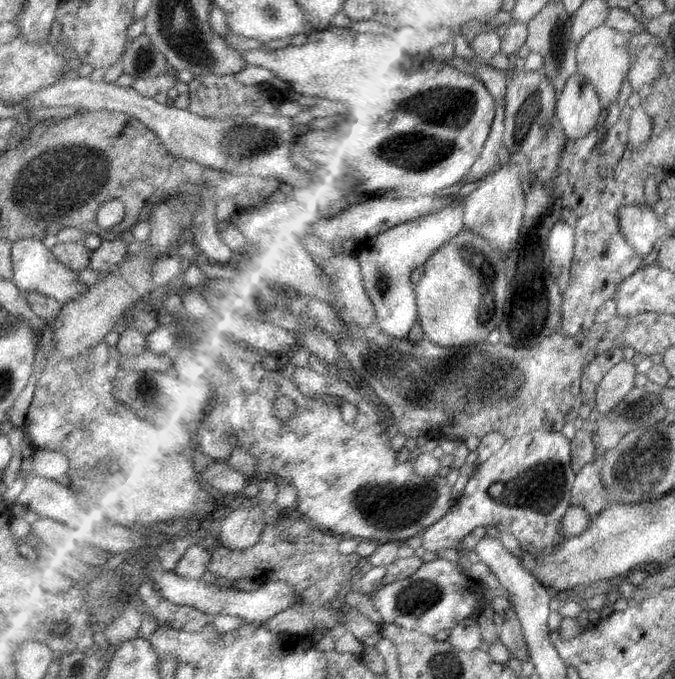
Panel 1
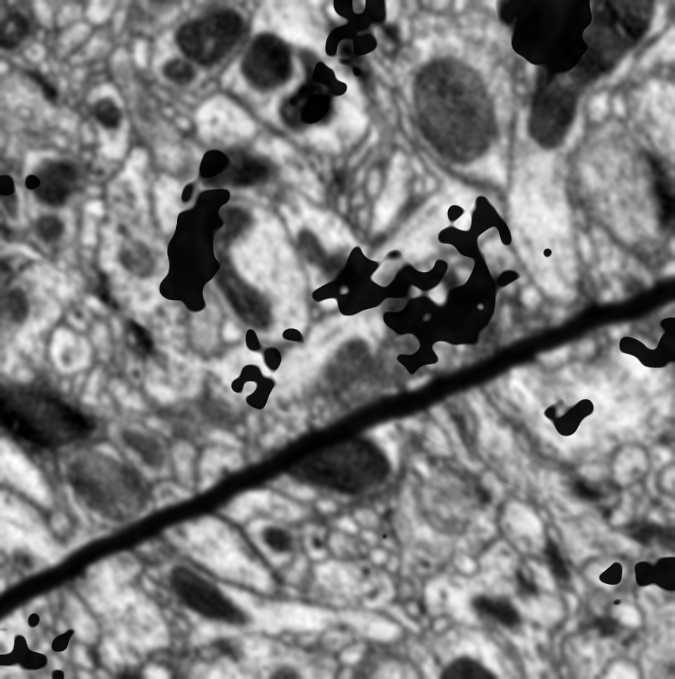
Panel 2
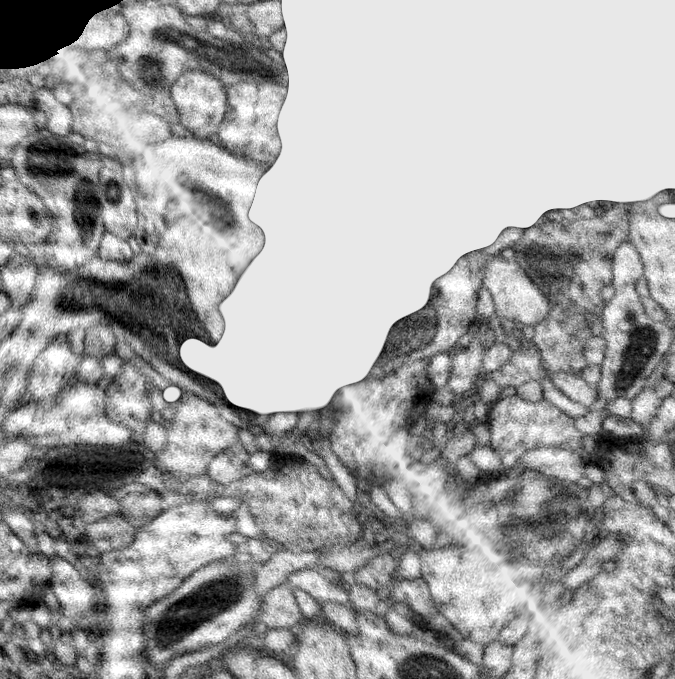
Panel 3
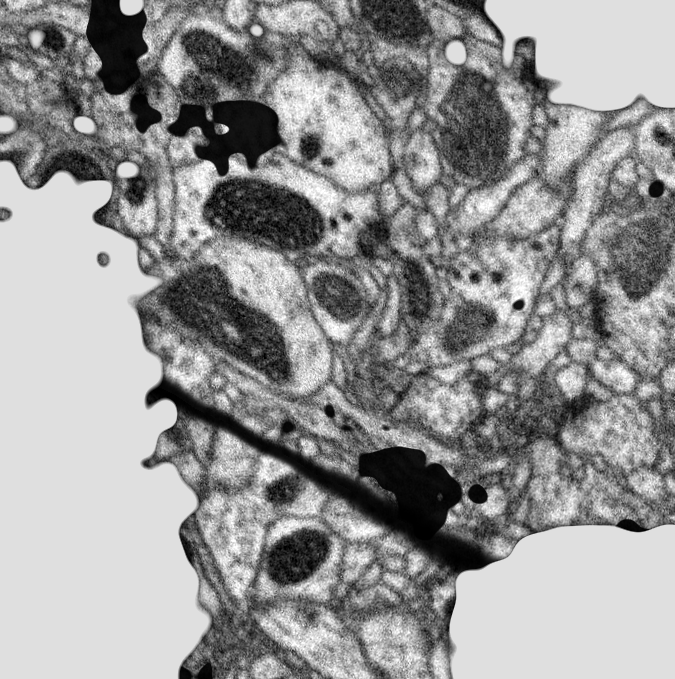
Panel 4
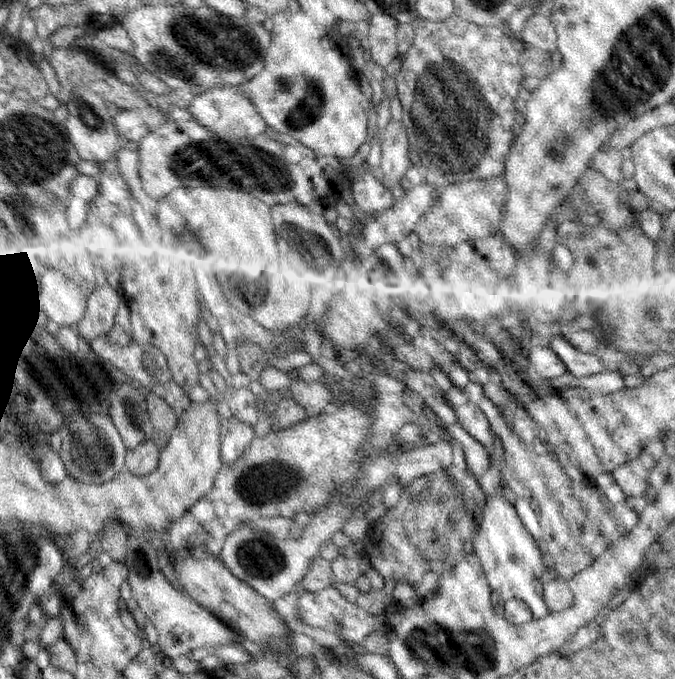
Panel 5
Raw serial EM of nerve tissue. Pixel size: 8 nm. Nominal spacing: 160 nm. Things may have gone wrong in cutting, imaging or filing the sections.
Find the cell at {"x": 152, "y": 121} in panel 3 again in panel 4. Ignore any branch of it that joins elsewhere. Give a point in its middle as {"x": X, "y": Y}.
{"x": 184, "y": 148}

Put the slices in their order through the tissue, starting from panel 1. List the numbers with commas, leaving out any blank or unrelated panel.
1, 2, 5, 4, 3

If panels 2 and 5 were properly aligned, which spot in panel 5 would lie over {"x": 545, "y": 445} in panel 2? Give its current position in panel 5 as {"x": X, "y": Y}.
{"x": 568, "y": 472}

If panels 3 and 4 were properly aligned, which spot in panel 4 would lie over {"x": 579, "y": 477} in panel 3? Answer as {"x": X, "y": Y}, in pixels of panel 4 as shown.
{"x": 647, "y": 496}

